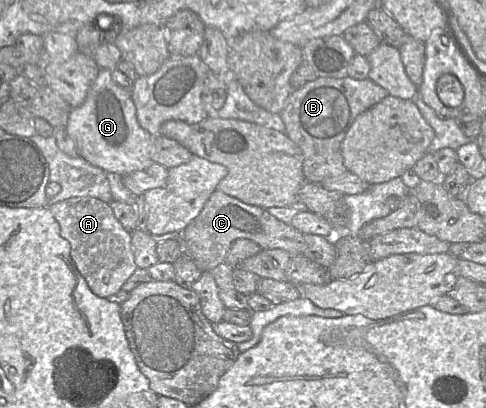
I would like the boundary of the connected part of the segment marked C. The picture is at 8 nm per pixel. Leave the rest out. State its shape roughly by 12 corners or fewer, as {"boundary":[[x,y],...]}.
{"boundary":[[219,190],[180,234],[201,271],[225,262],[232,243],[291,256],[304,234],[264,208]]}

